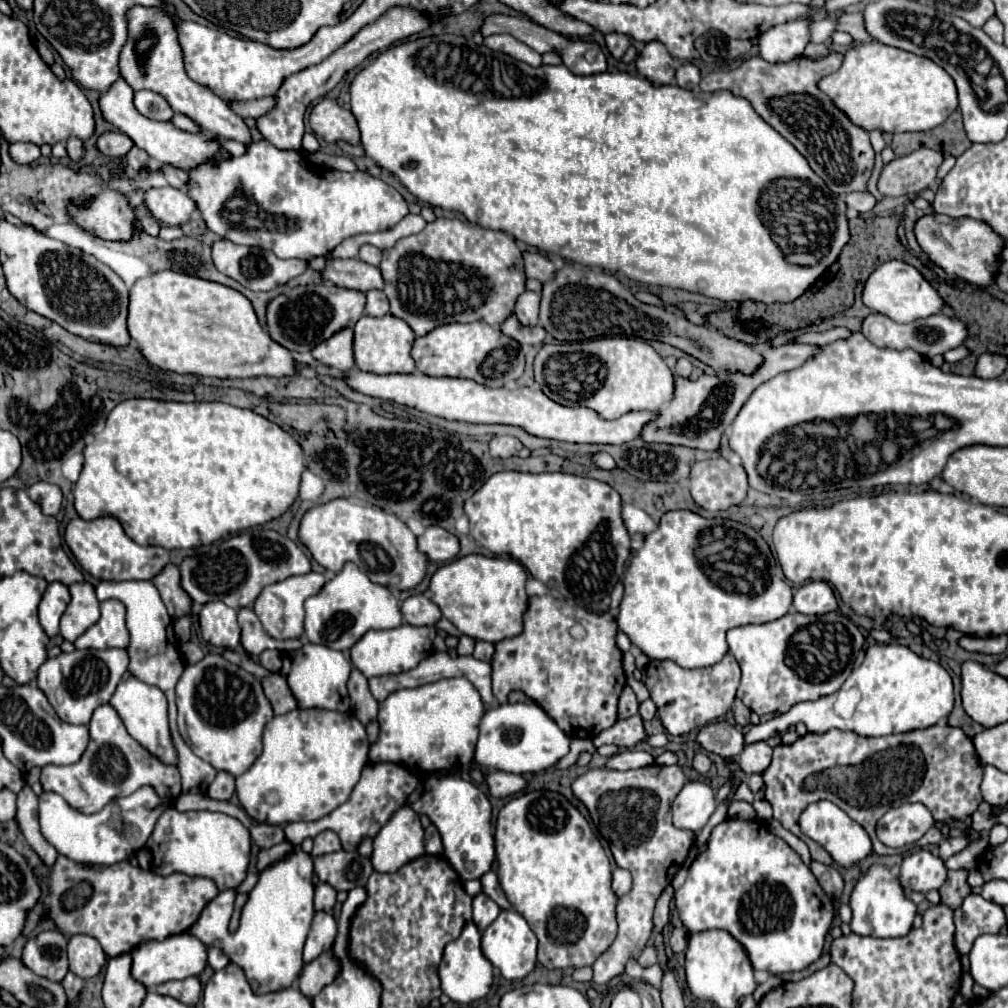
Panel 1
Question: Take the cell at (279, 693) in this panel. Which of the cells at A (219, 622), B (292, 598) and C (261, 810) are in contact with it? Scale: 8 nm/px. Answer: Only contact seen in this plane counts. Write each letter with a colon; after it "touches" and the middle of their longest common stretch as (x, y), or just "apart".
A: apart
B: apart
C: touches (287, 711)

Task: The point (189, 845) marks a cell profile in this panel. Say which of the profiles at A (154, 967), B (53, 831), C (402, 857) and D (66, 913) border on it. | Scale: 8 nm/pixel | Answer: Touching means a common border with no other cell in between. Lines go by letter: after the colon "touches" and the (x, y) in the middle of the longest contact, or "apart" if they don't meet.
A: apart
B: touches (155, 823)
C: apart
D: touches (187, 874)

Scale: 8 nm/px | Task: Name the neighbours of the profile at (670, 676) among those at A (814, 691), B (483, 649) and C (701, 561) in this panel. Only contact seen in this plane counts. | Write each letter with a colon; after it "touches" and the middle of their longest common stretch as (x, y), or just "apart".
A: touches (739, 670)
B: apart
C: touches (685, 667)

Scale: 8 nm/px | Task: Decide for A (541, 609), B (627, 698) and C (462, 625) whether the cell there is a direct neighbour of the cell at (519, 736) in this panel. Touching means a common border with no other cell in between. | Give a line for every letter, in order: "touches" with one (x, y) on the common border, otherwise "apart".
A: touches (551, 718)
B: apart
C: apart

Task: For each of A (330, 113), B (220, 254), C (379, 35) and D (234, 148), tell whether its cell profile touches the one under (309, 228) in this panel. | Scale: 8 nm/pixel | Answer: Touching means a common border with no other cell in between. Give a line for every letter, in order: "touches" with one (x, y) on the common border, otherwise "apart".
A: apart
B: touches (264, 249)
C: touches (279, 147)
D: touches (240, 154)

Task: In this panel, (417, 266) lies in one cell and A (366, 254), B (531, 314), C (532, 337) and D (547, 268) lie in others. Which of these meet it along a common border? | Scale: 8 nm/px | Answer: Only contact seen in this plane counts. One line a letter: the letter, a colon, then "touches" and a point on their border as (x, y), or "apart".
A: touches (381, 259)
B: touches (517, 301)
C: touches (506, 320)
D: touches (524, 266)

